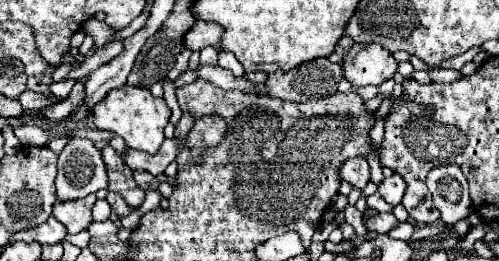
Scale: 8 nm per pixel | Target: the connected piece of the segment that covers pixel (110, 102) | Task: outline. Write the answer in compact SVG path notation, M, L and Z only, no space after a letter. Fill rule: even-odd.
M123 86L109 92L109 96L105 96L105 100L101 100L93 108L93 122L99 130L109 130L113 134L119 134L129 148L143 150L147 154L157 154L159 146L163 144L165 140L163 128L167 126L169 116L171 110L165 98L155 98L149 90L133 86Z

